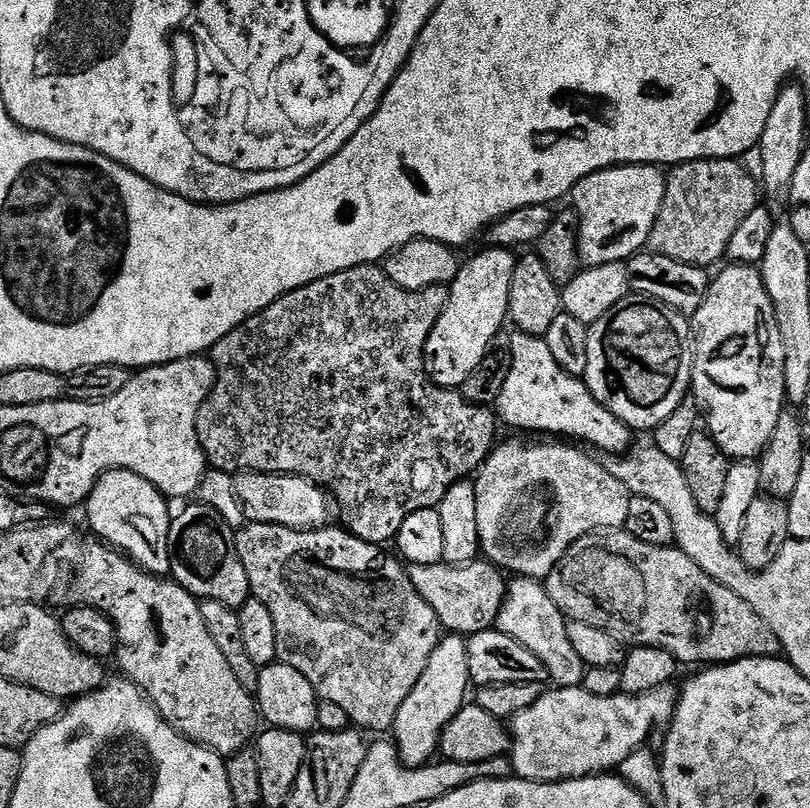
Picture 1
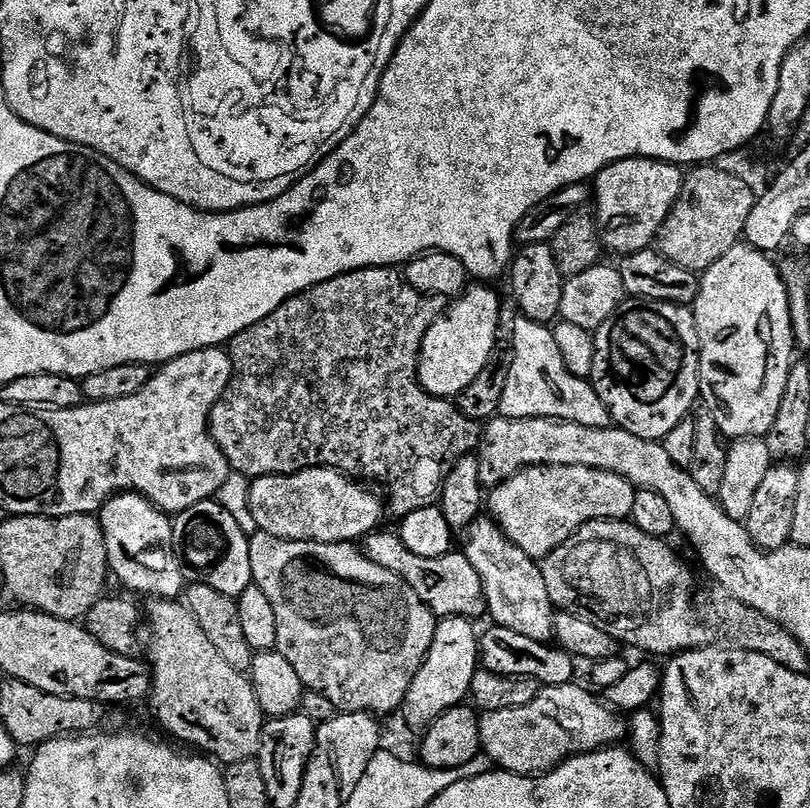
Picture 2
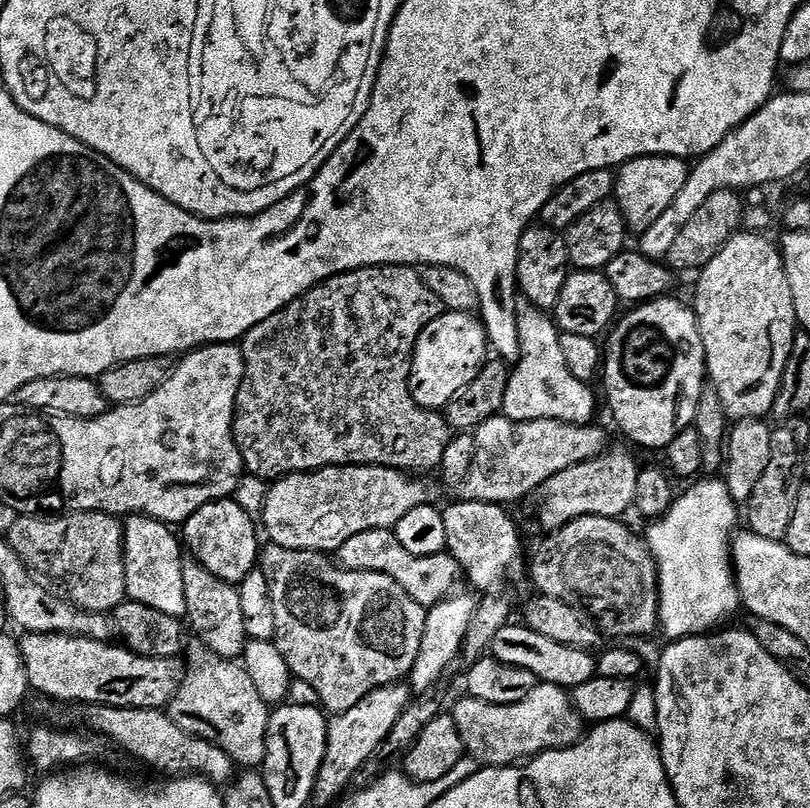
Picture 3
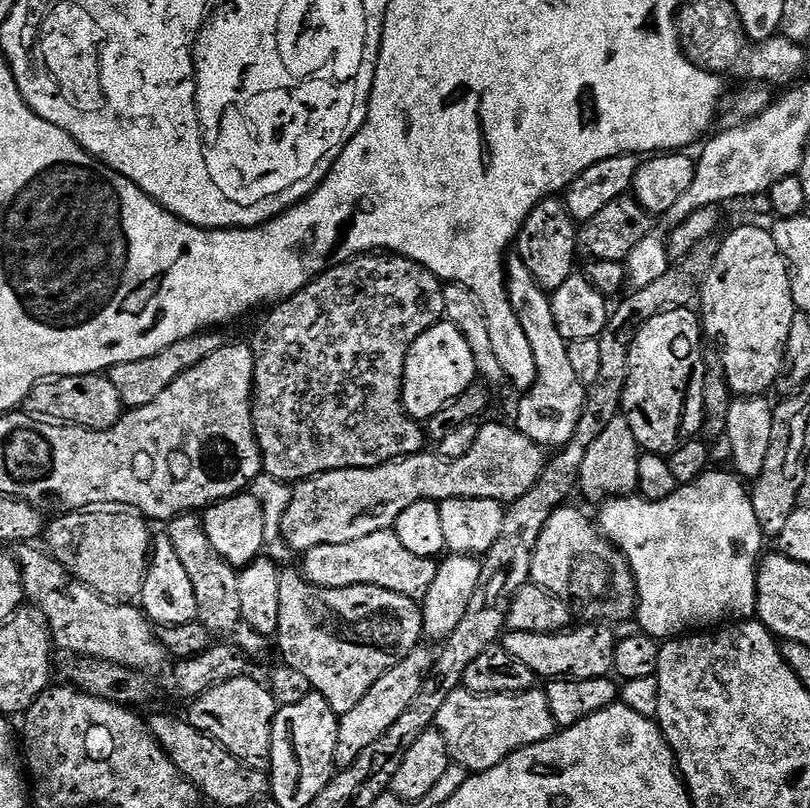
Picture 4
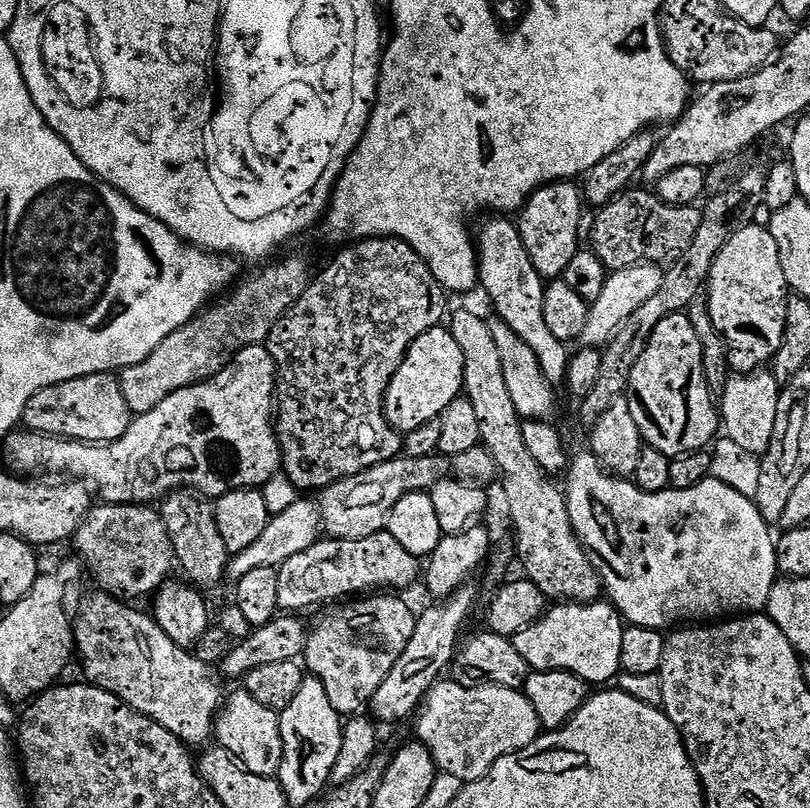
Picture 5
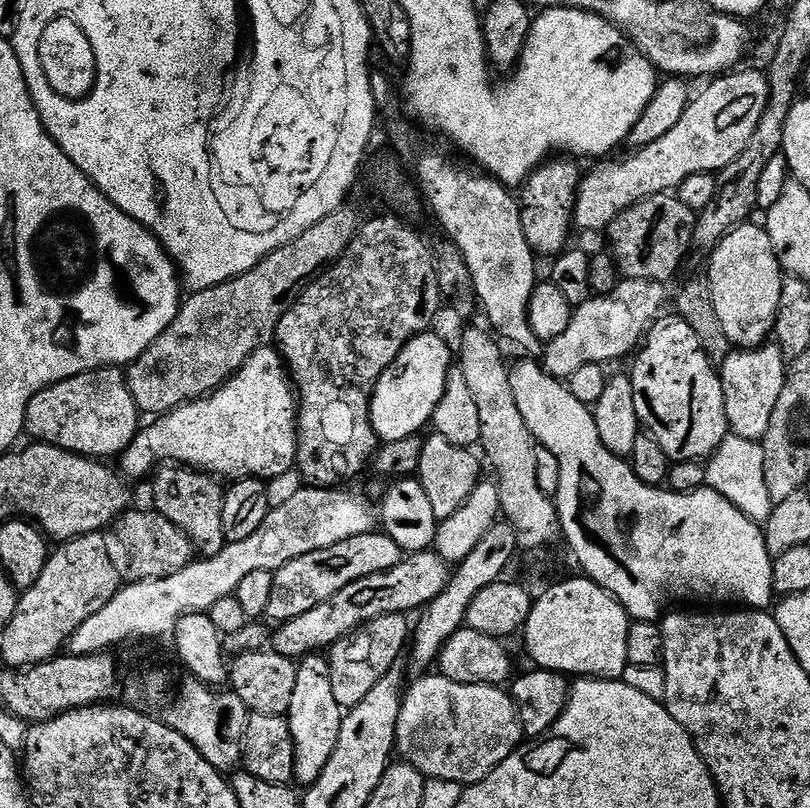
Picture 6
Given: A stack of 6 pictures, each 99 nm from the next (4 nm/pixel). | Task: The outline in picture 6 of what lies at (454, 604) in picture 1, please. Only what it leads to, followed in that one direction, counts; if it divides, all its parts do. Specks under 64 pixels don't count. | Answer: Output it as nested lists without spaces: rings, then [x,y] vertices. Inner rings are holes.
[[[380,530],[358,534],[354,538],[346,538],[346,542],[338,542],[334,546],[326,546],[310,554],[302,554],[302,558],[294,558],[286,562],[286,566],[276,569],[267,619],[283,622],[290,618],[298,618],[298,614],[314,610],[318,602],[334,598],[334,594],[342,590],[342,586],[350,586],[350,582],[358,582],[358,578],[370,578],[370,574],[382,574],[398,566],[401,559],[398,542],[394,542],[394,538],[384,535]]]

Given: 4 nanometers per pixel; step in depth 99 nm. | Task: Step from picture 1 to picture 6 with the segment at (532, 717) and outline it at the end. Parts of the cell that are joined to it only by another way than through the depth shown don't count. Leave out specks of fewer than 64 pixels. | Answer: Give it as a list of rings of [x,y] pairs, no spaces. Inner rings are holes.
[[[425,674],[415,683],[404,693],[395,751],[403,763],[413,764],[427,779],[477,784],[520,747],[516,703],[503,687],[459,684],[439,674]]]

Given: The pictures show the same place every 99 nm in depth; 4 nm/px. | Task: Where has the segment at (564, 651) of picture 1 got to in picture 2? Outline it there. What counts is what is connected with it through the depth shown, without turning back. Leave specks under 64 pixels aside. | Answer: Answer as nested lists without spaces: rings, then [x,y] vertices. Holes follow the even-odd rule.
[[[491,518],[475,520],[466,529],[467,536],[468,541],[462,545],[462,551],[466,558],[470,558],[470,566],[478,570],[478,578],[482,578],[484,601],[488,603],[487,615],[492,616],[491,623],[514,630],[514,634],[523,634],[525,638],[534,638],[534,642],[549,643],[554,637],[556,612],[539,563],[518,550],[518,546],[506,538],[504,531]]]

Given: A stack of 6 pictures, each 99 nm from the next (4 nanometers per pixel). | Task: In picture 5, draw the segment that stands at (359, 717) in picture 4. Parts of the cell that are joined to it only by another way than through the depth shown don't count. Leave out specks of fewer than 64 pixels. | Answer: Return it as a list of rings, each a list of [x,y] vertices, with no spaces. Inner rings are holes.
[[[466,582],[452,596],[433,603],[433,608],[417,615],[414,634],[406,645],[406,650],[402,650],[402,658],[394,662],[394,670],[386,674],[386,682],[378,686],[372,699],[370,712],[373,712],[371,715],[377,721],[385,720],[392,724],[395,720],[406,719],[408,715],[411,717],[419,709],[428,691],[449,671],[452,661],[456,659],[458,645],[462,640],[460,631],[463,630],[475,604],[476,588],[472,582]]]

